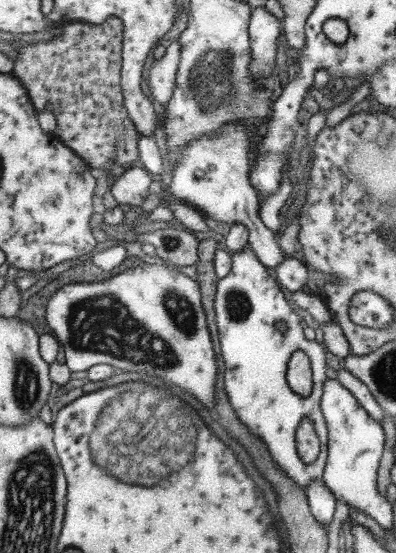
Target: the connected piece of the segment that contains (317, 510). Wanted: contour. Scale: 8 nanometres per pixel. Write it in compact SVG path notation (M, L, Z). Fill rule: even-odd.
M316 478L307 488L308 501L315 518L326 527L333 522L337 497L322 478Z

